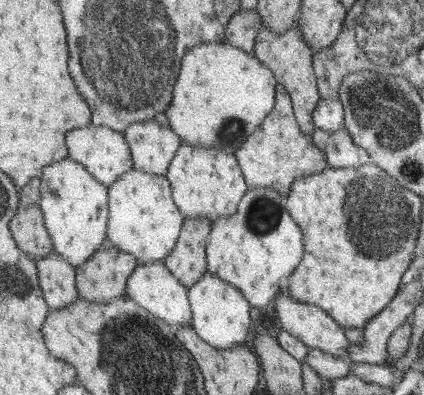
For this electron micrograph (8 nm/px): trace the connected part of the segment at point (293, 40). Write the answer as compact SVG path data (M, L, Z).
M264 26L259 32L254 54L273 70L278 84L283 84L288 89L302 132L312 136L317 129L313 114L322 96L315 73L314 50L302 36L302 30L296 27L285 33L277 33Z

